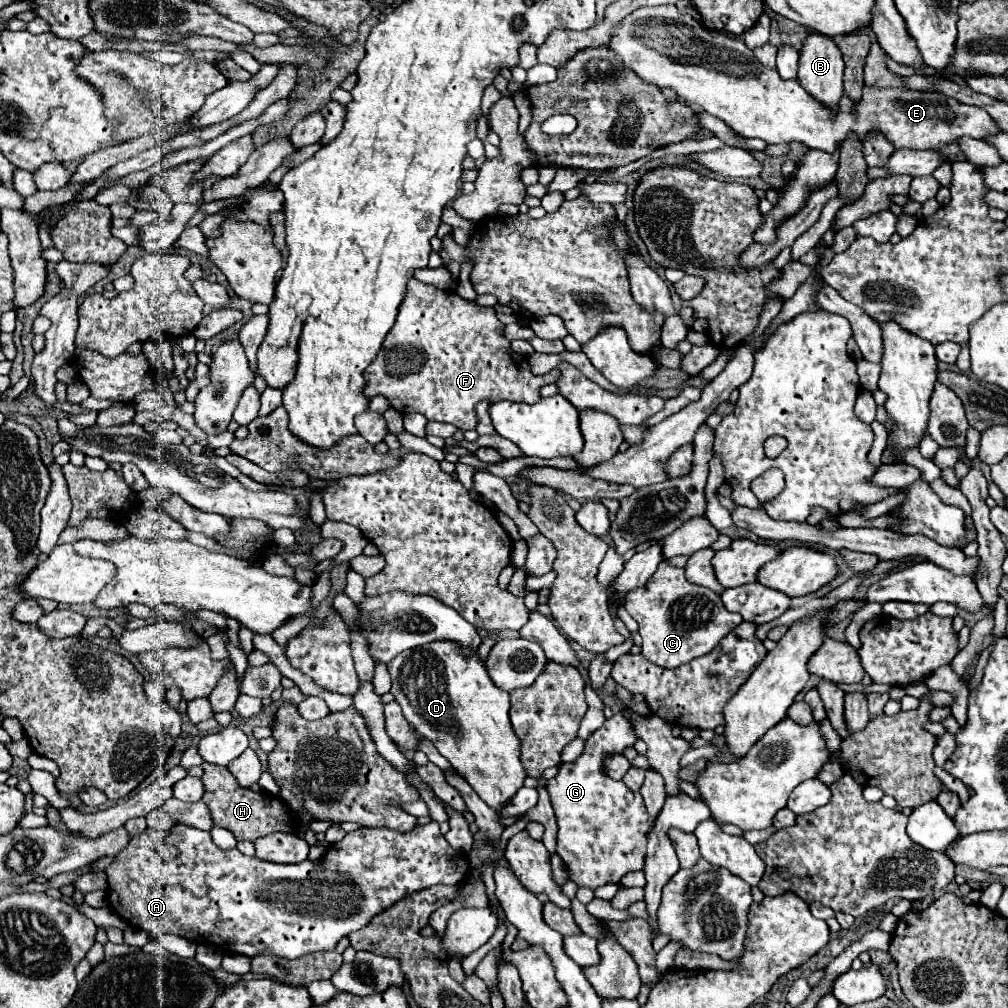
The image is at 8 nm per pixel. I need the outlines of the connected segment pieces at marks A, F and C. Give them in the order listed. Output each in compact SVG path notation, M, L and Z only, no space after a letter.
M436 821L418 825L412 833L362 827L346 833L320 861L312 863L306 859L296 865L260 861L238 849L224 851L212 843L208 831L188 825L174 825L170 831L148 827L140 837L130 839L124 851L120 851L106 869L110 907L128 925L144 929L152 937L172 933L190 941L208 941L218 945L224 953L240 953L246 957L256 957L258 951L268 949L276 957L288 961L306 953L334 949L342 937L362 929L376 913L392 907L402 897L438 883L464 883L468 873L470 865L466 855L456 853L456 849L448 845Z
M412 279L408 281L408 297L404 297L404 305L400 307L400 317L396 317L392 333L388 333L380 353L364 371L368 385L364 387L364 397L372 399L376 395L384 395L390 401L390 407L400 413L422 413L428 421L452 423L462 431L476 429L476 405L480 401L488 401L492 405L496 401L508 399L534 405L540 401L540 389L544 385L556 383L560 371L552 369L546 375L534 375L530 371L528 359L512 351L510 341L502 331L504 323L496 317L492 307L480 307L474 301L462 299L456 291L438 289Z
M660 563L646 585L632 589L624 599L626 611L636 619L642 635L642 655L666 669L676 669L696 657L710 653L736 625L742 623L738 613L730 613L720 595L708 587L694 585L684 577L684 569Z

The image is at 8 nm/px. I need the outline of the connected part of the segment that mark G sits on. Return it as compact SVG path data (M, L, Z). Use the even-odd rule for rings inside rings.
M616 713L592 733L574 763L562 763L558 775L546 781L558 823L556 853L566 863L568 879L578 887L596 889L606 883L620 883L626 873L644 867L646 833L650 829L646 805L640 793L630 791L622 781L610 779L604 771L606 757L624 753L636 741L634 723L624 713Z

